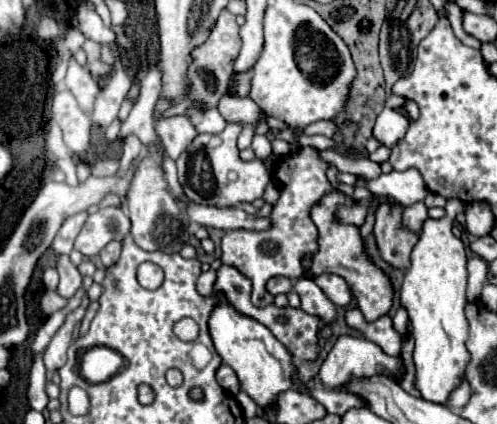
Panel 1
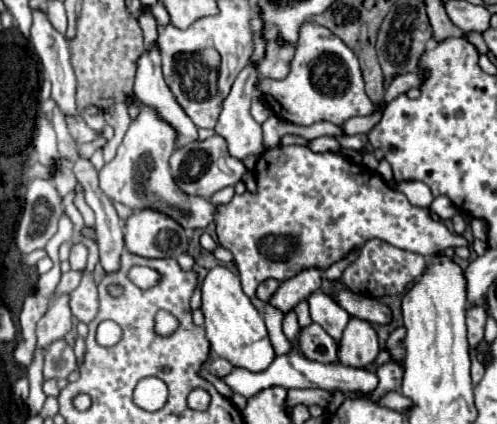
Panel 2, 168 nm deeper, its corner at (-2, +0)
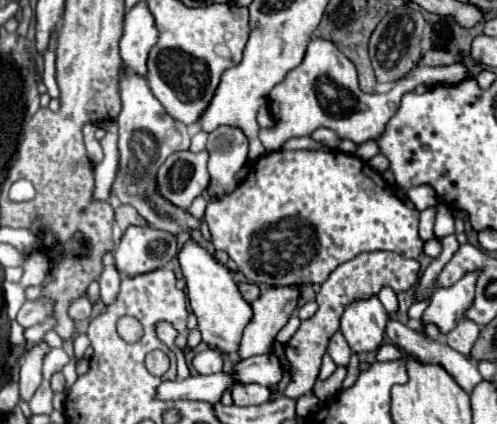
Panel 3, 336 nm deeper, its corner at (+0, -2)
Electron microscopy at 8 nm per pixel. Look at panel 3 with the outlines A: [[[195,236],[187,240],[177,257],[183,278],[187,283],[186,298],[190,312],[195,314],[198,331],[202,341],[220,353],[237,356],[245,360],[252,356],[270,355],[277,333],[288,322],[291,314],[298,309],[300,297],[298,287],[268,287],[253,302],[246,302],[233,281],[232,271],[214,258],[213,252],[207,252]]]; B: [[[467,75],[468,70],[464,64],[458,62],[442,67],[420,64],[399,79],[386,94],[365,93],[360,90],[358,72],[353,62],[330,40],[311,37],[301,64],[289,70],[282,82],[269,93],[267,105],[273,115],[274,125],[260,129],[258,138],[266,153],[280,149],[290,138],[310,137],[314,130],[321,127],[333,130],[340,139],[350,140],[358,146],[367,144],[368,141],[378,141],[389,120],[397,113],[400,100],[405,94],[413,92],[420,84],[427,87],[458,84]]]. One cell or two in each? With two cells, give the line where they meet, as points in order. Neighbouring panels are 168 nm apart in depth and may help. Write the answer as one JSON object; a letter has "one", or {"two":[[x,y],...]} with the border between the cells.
{"A":{"two":[[250,302],[252,315],[241,331],[237,355]]},"B":"one"}

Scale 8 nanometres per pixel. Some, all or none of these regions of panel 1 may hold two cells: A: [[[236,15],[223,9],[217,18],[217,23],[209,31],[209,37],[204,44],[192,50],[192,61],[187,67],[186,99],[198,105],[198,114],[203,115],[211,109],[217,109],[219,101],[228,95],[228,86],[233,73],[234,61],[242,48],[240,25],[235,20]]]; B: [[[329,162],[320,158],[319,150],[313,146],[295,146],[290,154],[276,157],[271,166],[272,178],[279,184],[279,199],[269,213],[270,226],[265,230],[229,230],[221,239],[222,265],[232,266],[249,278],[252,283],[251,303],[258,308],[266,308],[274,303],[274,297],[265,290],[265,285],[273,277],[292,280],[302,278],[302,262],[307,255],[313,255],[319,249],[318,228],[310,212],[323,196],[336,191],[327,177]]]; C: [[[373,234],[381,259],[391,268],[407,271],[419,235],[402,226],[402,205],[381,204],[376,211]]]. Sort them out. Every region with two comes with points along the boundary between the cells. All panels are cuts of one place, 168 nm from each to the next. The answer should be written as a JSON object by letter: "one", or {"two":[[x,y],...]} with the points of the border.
{"A":"one","B":"one","C":"one"}

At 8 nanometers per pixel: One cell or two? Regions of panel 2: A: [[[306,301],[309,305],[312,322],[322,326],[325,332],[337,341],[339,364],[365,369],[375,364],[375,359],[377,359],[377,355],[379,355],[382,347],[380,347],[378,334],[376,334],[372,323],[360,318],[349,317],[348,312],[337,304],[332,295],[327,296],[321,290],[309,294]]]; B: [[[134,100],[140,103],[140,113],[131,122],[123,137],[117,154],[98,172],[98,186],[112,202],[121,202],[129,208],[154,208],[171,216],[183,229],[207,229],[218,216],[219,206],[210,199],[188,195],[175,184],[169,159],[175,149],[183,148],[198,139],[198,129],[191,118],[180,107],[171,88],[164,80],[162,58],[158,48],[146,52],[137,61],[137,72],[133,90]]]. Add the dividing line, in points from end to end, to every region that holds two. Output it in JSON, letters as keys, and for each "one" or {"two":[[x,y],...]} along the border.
{"A":{"two":[[350,317],[341,332],[338,343]]},"B":{"two":[[140,105],[149,107],[160,119],[166,121],[175,130],[176,148]]}}

